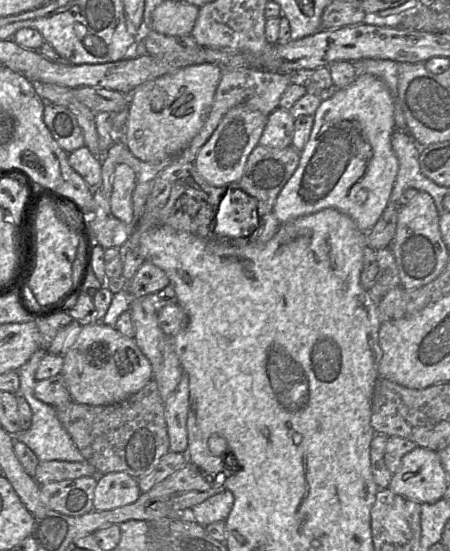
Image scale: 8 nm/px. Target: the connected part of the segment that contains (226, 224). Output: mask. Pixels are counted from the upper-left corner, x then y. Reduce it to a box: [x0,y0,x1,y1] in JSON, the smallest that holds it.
[215,189,259,238]

